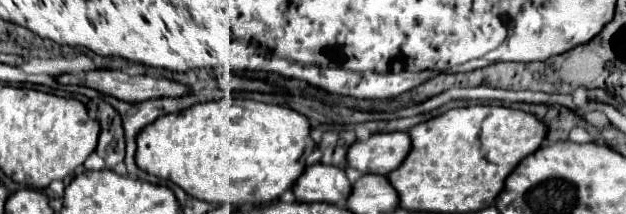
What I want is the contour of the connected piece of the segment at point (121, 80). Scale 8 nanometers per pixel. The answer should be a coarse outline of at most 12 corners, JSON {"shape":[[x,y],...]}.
{"shape":[[121,70],[63,74],[125,102],[179,98],[191,88],[173,80]]}

